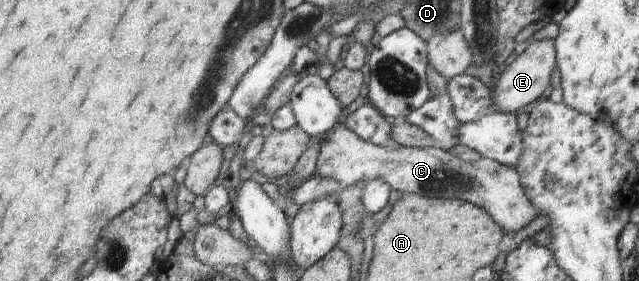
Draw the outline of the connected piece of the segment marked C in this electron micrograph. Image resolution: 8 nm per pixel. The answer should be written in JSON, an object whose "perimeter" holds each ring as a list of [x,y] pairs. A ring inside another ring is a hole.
{"perimeter":[[[339,122],[319,142],[316,176],[337,180],[342,188],[356,183],[366,184],[374,179],[382,179],[391,186],[394,192],[414,193],[431,199],[460,199],[483,208],[500,226],[504,235],[516,234],[518,230],[522,230],[524,226],[528,226],[539,216],[539,210],[525,193],[520,175],[514,169],[498,164],[495,160],[482,157],[475,163],[464,162],[456,155],[436,147],[417,149],[400,145],[396,150],[385,149],[362,140]]]}

